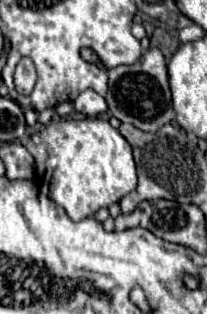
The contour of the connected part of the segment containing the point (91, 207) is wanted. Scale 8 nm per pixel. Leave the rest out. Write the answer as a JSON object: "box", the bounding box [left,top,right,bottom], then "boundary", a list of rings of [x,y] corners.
{"box":[26,118,137,220],"boundary":[[[83,118],[83,120],[59,120],[32,135],[26,145],[35,159],[35,174],[39,184],[49,184],[49,198],[63,206],[71,220],[91,218],[99,208],[109,208],[119,202],[121,196],[137,188],[137,172],[129,142],[107,120]]]}

